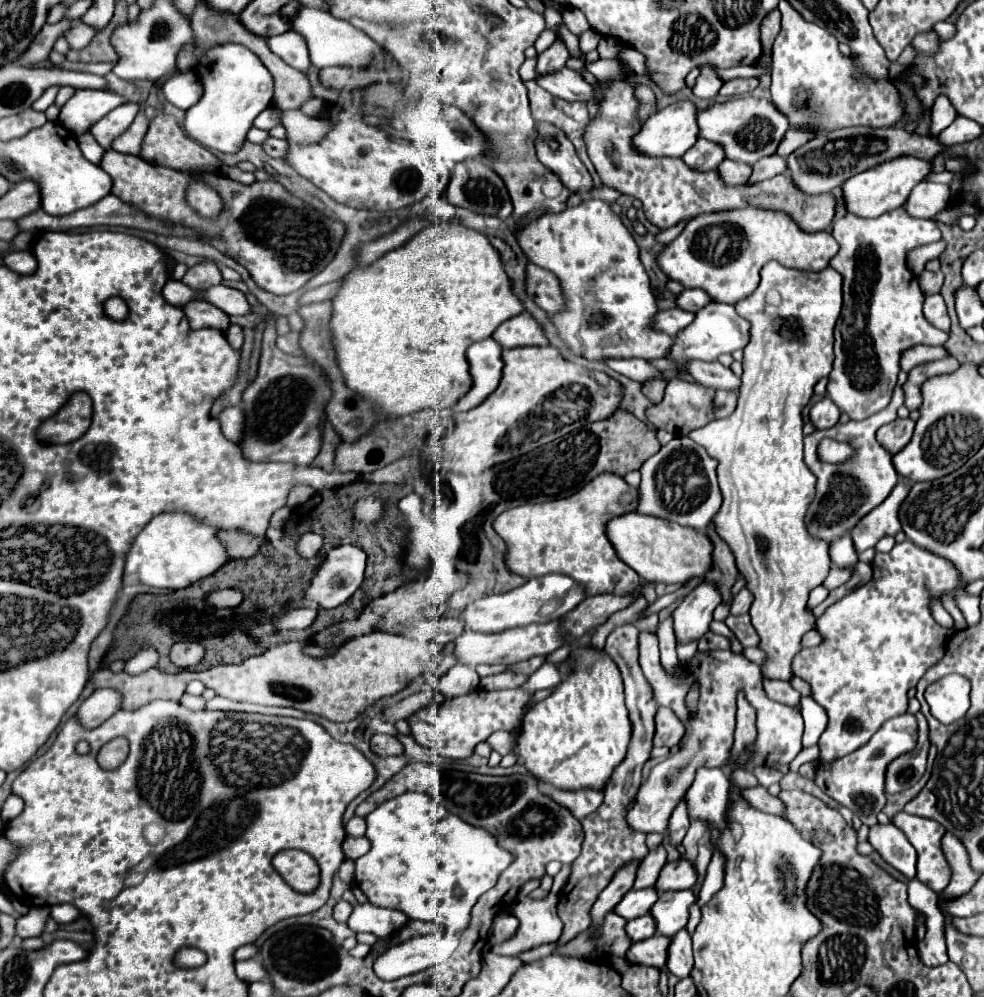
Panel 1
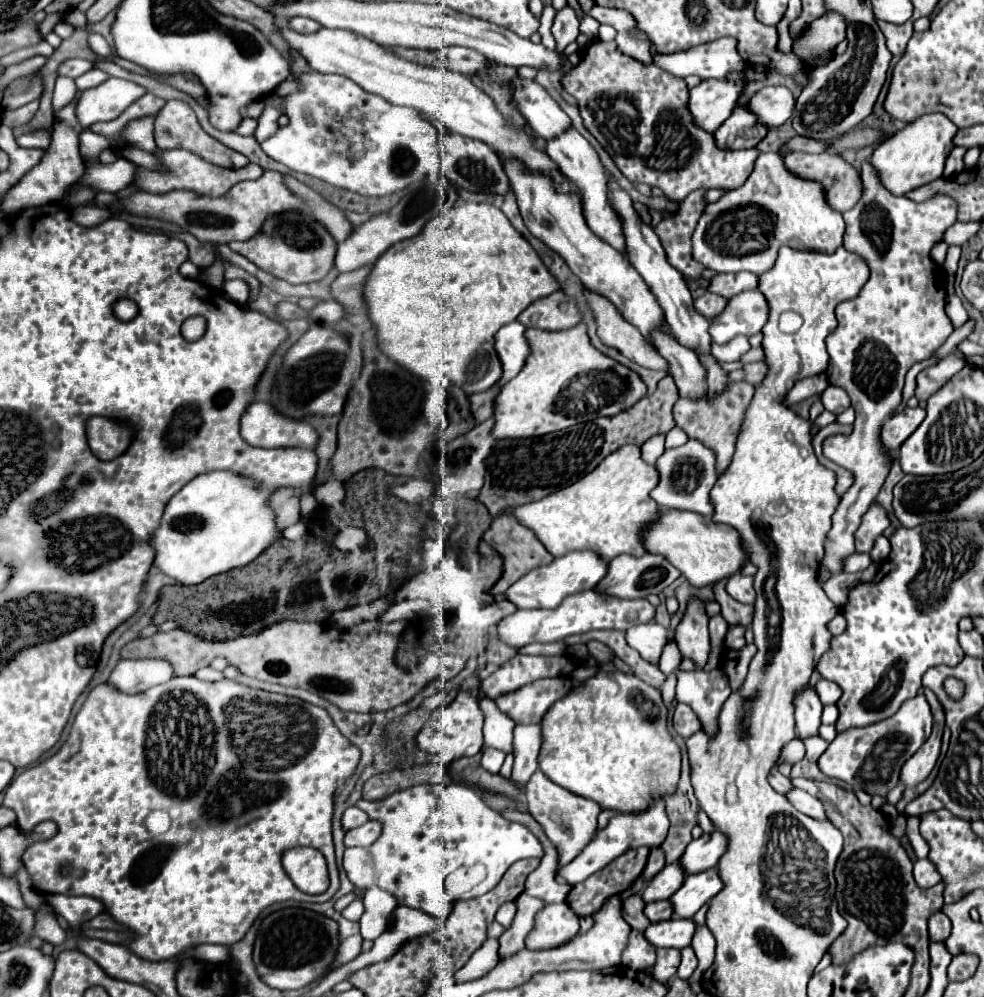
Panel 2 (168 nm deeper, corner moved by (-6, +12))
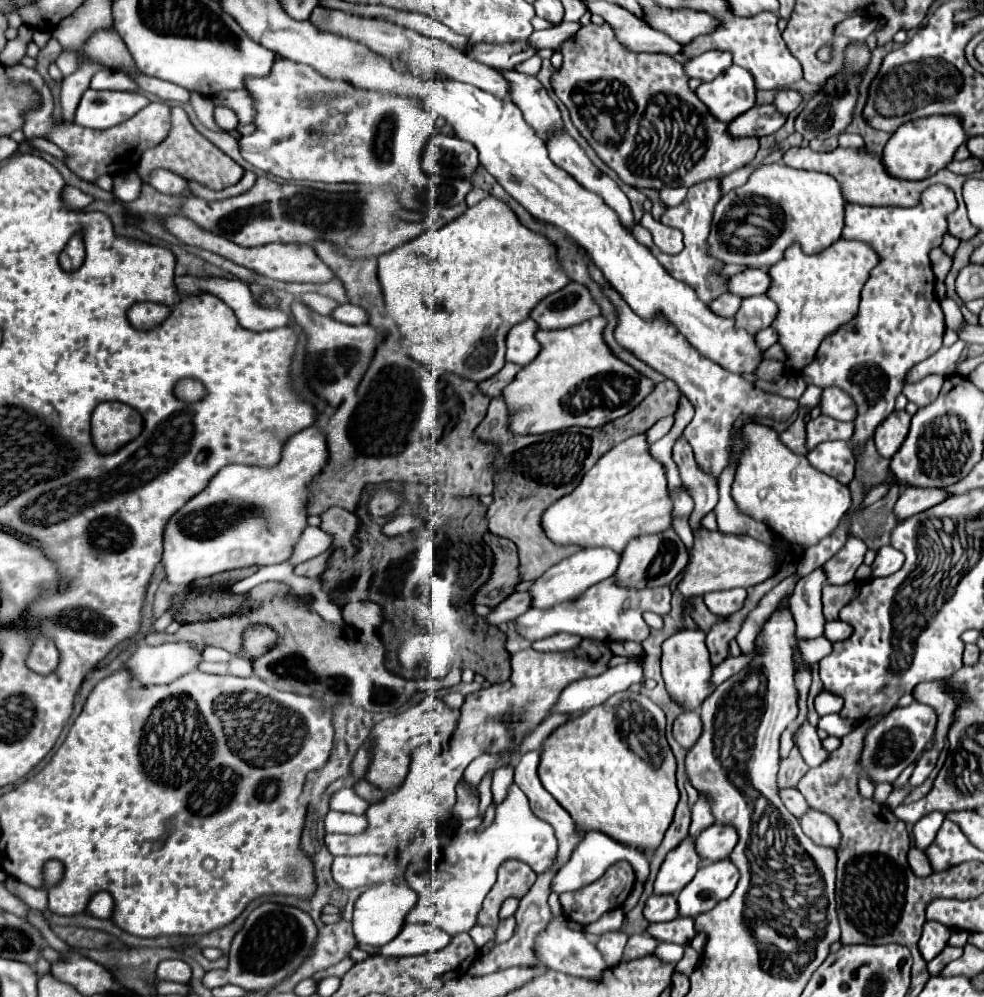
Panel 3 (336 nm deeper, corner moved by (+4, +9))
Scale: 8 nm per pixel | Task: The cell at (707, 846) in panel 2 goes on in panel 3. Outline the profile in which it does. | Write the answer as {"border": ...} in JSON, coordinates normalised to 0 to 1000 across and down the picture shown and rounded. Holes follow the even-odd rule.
{"border":[[[722,827],[707,842],[707,854],[717,864],[732,864],[742,858],[750,846],[750,836],[742,827]]]}

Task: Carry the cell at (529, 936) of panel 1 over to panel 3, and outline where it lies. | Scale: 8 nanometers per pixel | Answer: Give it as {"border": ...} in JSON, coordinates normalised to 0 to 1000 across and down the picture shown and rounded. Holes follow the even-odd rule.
{"border":[[[563,920],[561,926],[547,938],[545,954],[547,954],[549,964],[557,972],[571,974],[575,978],[583,978],[583,980],[600,982],[600,984],[610,984],[612,982],[612,976],[616,972],[616,966],[612,962],[612,956],[606,952],[606,948],[602,944],[598,944],[591,936],[585,936],[585,934],[577,932],[573,920]]]}

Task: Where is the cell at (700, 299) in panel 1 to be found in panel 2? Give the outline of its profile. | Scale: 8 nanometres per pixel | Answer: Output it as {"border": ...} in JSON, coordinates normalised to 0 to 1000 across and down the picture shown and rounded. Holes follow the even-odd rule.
{"border":[[[752,273],[752,275],[728,275],[722,281],[720,293],[728,293],[736,299],[744,299],[756,291],[766,291],[770,287],[770,277],[762,273]]]}

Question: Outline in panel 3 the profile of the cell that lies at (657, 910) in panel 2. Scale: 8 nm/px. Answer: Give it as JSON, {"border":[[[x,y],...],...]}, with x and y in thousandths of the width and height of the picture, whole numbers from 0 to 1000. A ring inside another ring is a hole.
{"border":[[[663,898],[657,904],[654,920],[661,926],[673,926],[673,924],[687,922],[689,920],[689,906],[687,906],[685,898]]]}

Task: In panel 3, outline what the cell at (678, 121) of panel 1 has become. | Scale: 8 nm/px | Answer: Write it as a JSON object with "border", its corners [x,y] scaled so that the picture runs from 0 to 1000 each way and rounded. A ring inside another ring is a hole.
{"border":[[[750,65],[740,67],[722,83],[713,83],[707,95],[722,107],[722,113],[736,123],[742,123],[742,119],[748,119],[768,105],[766,77]]]}

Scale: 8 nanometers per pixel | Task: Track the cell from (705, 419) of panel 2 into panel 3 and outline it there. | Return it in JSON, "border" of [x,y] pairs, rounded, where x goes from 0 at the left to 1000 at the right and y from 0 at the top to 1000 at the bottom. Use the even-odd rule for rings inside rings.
{"border":[[[691,438],[687,442],[683,460],[689,466],[689,474],[691,474],[697,494],[705,501],[701,529],[713,529],[711,527],[713,519],[720,517],[730,505],[730,484],[728,484],[728,480],[724,480],[724,476],[709,470],[709,464],[705,462],[703,448],[699,446],[699,442],[695,438]]]}

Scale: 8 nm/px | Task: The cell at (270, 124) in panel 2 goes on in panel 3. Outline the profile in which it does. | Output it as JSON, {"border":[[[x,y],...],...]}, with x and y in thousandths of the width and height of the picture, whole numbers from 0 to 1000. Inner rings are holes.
{"border":[[[242,89],[242,91],[224,91],[222,95],[217,95],[215,101],[217,101],[217,105],[226,105],[226,107],[236,109],[244,123],[256,123],[258,101],[256,101],[256,97],[248,89]]]}

